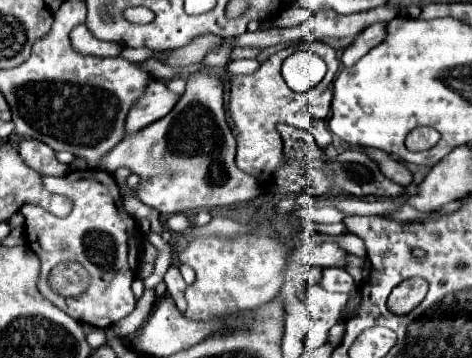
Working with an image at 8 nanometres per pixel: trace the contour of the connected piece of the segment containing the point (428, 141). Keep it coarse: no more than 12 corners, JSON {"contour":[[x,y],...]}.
{"contour":[[417,127],[407,135],[411,151],[431,149],[440,134],[431,127]]}

